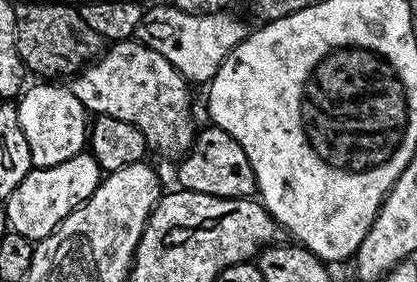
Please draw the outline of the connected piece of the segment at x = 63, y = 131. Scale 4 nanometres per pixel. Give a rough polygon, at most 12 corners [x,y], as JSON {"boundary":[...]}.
{"boundary":[[30,85],[16,103],[34,167],[87,146],[72,89]]}

